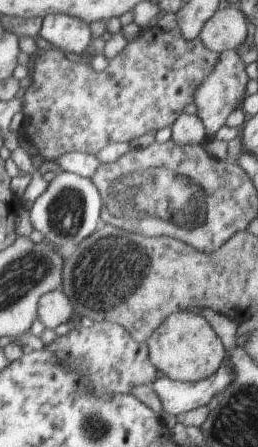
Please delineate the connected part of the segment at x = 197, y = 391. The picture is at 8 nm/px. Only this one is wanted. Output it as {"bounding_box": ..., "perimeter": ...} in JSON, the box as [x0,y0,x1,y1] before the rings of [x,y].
{"bounding_box":[150,360,237,416],"perimeter":[[[223,360],[215,374],[198,382],[173,381],[161,374],[150,386],[157,390],[163,411],[179,416],[183,412],[207,406],[214,397],[225,394],[227,386],[231,386],[237,376],[235,366],[231,364],[234,364],[231,360]]]}

